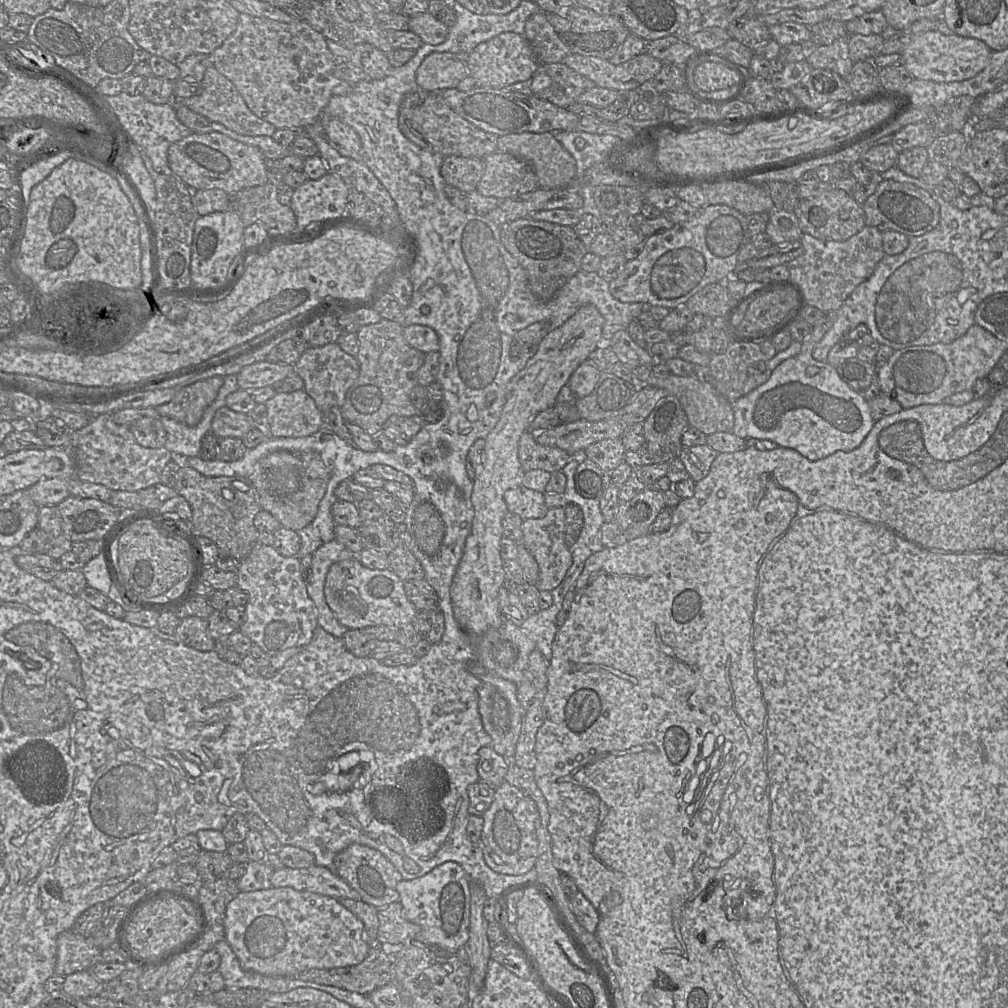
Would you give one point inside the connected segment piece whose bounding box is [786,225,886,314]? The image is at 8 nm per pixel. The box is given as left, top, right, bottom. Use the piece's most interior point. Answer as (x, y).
(826, 273)

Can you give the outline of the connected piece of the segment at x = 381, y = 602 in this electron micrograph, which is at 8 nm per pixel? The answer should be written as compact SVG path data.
M356 558L338 561L330 567L324 596L335 617L348 629L385 625L402 630L411 626L417 611L406 596L404 582L391 569L369 569Z

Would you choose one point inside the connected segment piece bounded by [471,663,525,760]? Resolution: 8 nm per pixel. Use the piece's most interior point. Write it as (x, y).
(501, 713)

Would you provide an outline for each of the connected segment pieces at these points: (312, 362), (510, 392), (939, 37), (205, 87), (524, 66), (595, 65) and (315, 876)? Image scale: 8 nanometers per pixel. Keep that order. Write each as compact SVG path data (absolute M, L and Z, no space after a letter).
M337 343L308 347L293 364L293 367L304 382L303 390L314 400L322 413L331 407L343 405L347 391L360 373L356 357L344 352Z
M587 304L577 310L560 327L549 331L538 346L536 354L518 372L507 386L506 402L496 426L486 436L481 471L473 482L471 502L474 518L463 556L457 567L450 589L453 613L460 627L473 638L503 623L499 611L499 589L506 575L500 554L503 537L502 521L508 513L504 494L522 486L526 472L518 458L521 436L531 420L541 411L552 407L561 388L573 372L589 358L603 342L604 318L598 309Z
M937 30L924 32L914 38L901 53L901 64L915 78L939 83L960 82L979 74L988 64L992 50L981 40L955 33L944 35Z
M211 62L207 66L201 86L202 92L190 98L175 98L173 92L173 98L169 103L172 103L173 106L185 105L195 113L220 123L241 135L272 137L277 130L271 123L262 120L250 111L235 85L222 75Z
M514 32L502 33L487 42L480 43L467 57L466 61L469 75L475 78L479 87L488 87L492 89L503 89L509 85L524 82L530 79L540 63L529 42L523 35Z
M644 52L632 59L614 65L610 60L571 53L562 63L589 78L597 87L628 93L645 81L652 80L664 63Z
M313 864L307 868L280 867L270 877L273 888L291 887L323 896L361 900L359 893L329 868Z

